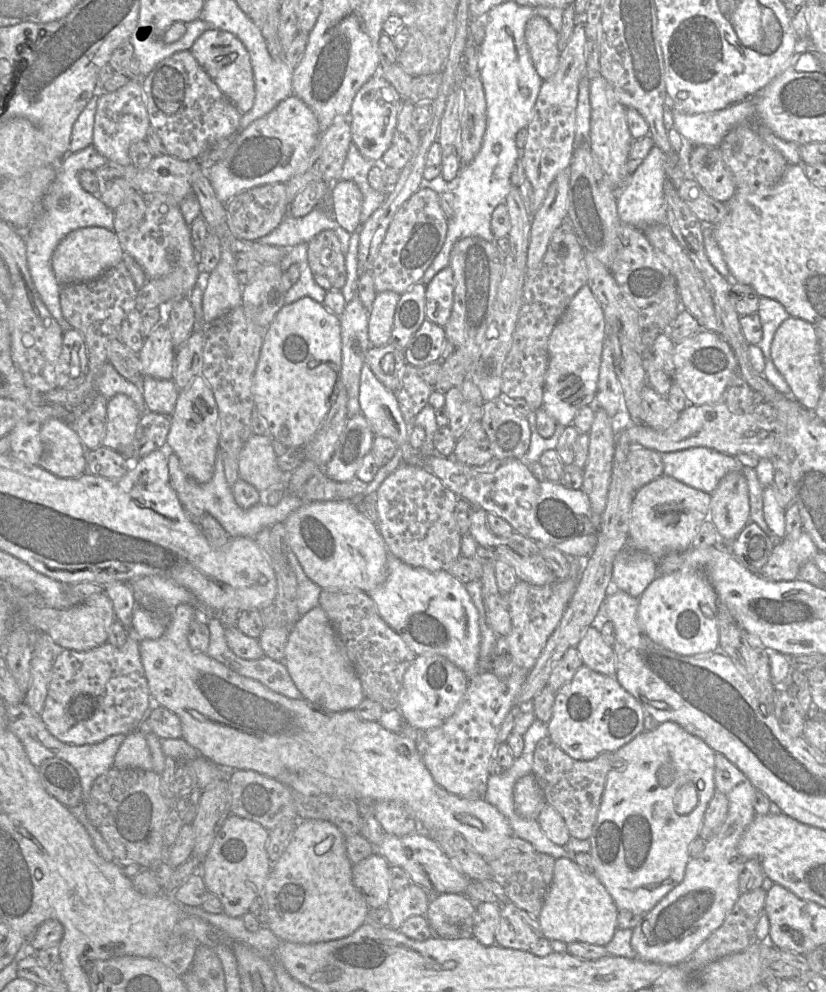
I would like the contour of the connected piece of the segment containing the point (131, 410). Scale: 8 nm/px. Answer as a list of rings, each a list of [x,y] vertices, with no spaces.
[[[127,395],[113,396],[107,405],[106,426],[101,446],[123,455],[135,437],[140,418],[141,412]]]

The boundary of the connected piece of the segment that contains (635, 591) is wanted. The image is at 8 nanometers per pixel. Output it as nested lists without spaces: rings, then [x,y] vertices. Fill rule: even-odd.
[[[628,543],[613,561],[611,583],[638,598],[658,575],[658,561]]]

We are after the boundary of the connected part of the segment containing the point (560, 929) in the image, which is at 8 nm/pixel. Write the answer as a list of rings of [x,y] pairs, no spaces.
[[[555,859],[554,875],[538,916],[542,937],[569,944],[583,942],[606,946],[617,931],[619,909],[595,874],[581,869],[575,861]]]

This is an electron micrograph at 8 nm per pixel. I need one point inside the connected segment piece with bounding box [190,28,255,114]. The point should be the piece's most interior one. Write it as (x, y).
(222, 55)

